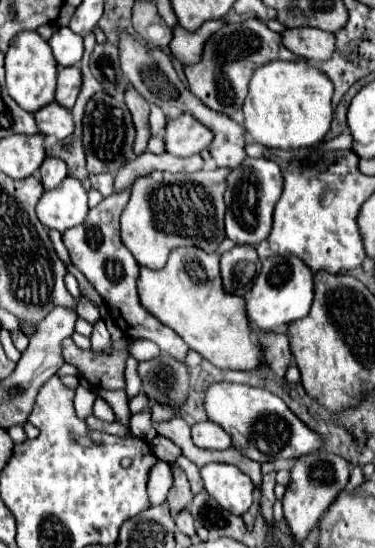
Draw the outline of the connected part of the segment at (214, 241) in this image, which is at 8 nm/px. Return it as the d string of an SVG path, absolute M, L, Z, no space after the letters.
M230 168L198 170L194 174L150 172L138 176L130 188L130 200L120 216L122 242L138 264L162 268L176 246L198 246L216 252L224 236L224 192Z

